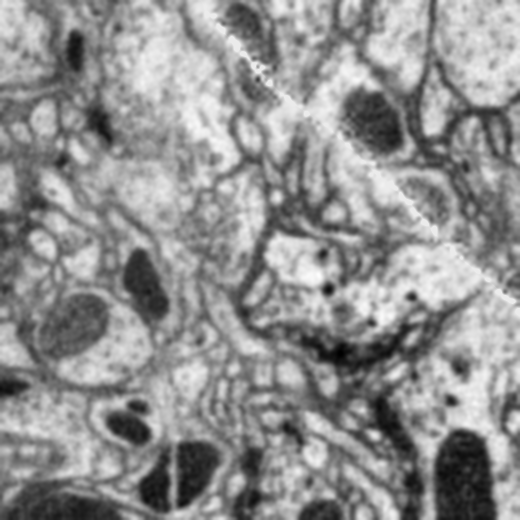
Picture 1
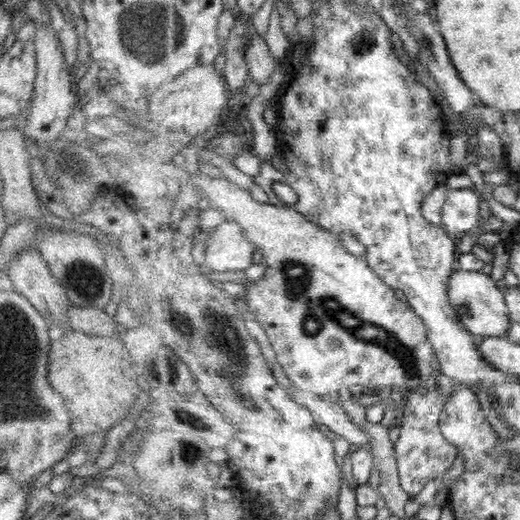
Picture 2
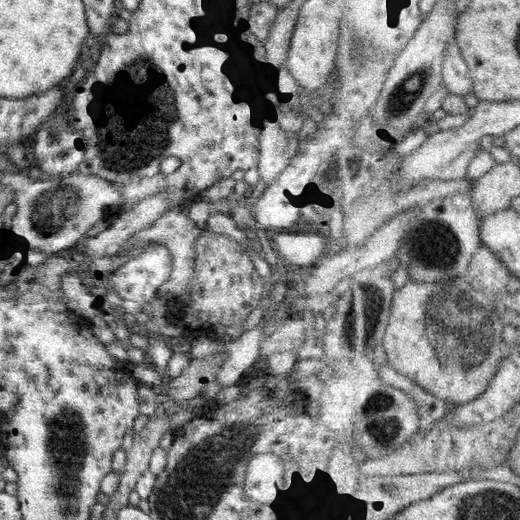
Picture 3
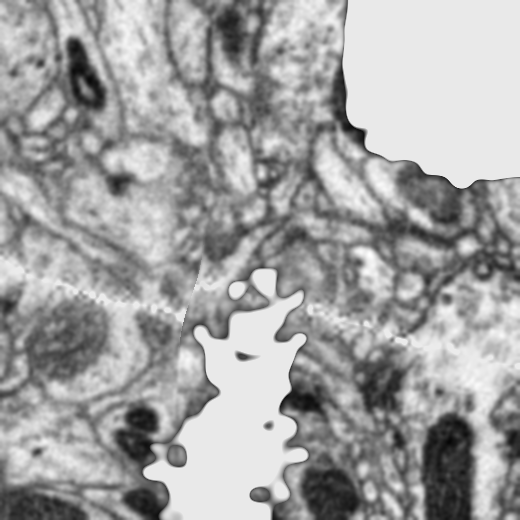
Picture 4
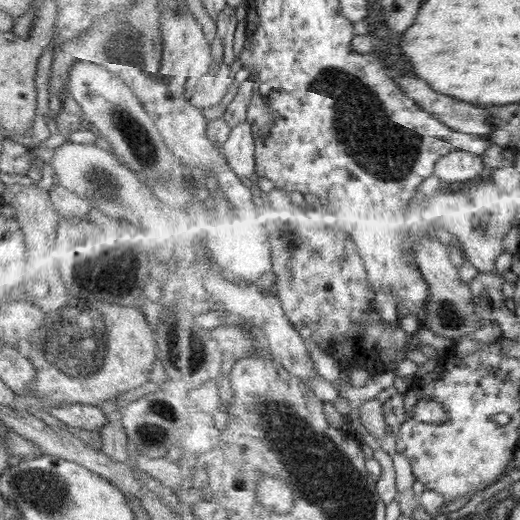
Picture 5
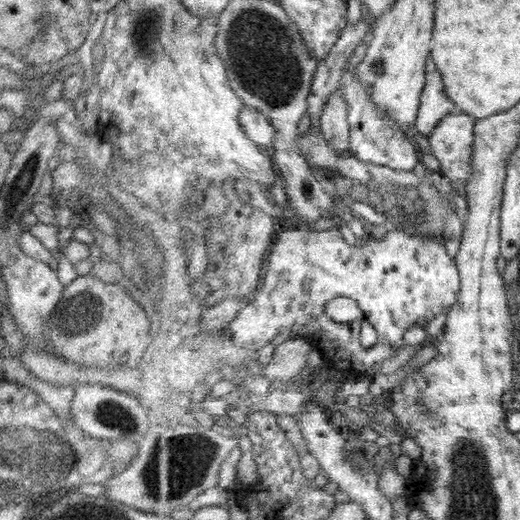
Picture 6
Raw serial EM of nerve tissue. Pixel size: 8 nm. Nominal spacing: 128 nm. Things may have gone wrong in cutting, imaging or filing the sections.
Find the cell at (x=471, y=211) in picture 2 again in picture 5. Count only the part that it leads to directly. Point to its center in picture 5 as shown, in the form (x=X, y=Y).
(x=464, y=166)

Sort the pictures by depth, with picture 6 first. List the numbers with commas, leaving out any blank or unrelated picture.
6, 1, 4, 3, 5, 2

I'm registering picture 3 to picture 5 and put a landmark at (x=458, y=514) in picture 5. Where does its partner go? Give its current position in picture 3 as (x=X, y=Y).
(x=72, y=504)

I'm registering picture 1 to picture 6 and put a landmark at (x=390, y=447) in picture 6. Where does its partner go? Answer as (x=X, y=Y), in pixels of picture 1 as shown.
(x=393, y=452)

